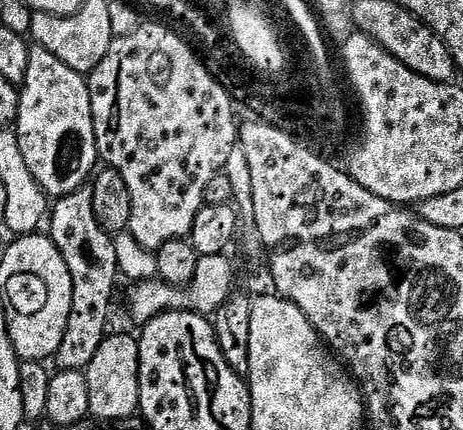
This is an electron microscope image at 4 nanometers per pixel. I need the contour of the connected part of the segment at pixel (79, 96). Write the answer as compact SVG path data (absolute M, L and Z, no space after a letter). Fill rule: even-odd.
M31 48L28 71L20 86L16 132L28 171L50 199L67 197L83 188L86 176L95 172L94 164L100 161L94 138L96 118L86 81L83 74L60 63L56 55Z

